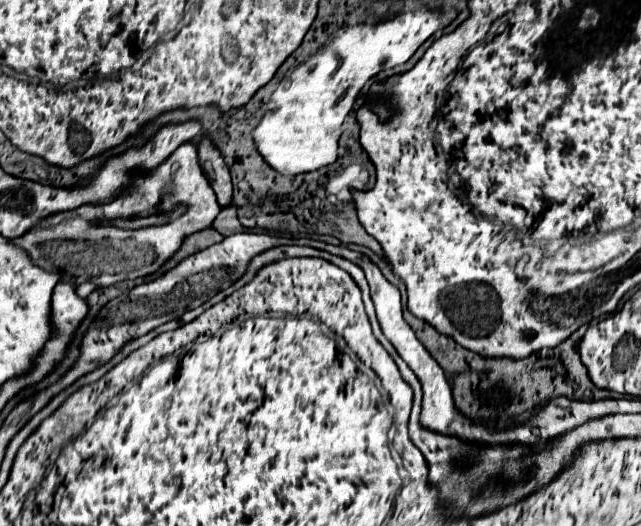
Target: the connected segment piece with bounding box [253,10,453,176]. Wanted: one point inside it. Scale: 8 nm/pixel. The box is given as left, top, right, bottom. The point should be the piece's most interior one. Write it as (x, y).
(299, 132)

